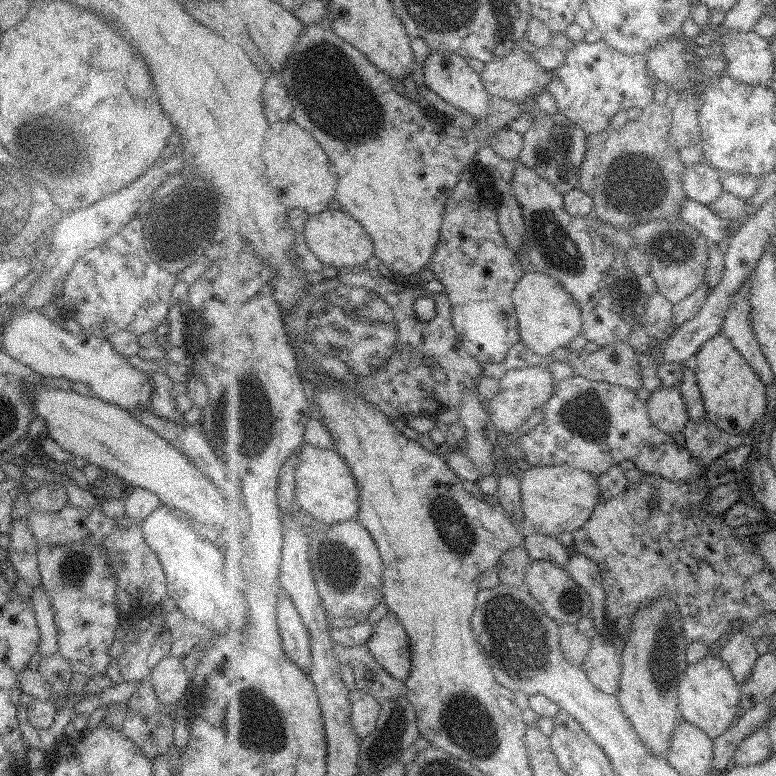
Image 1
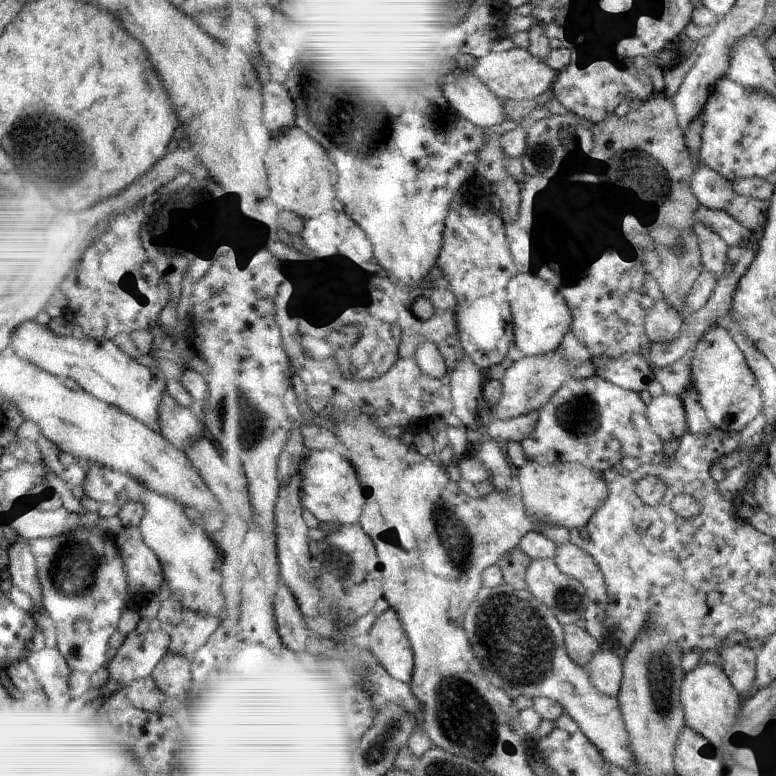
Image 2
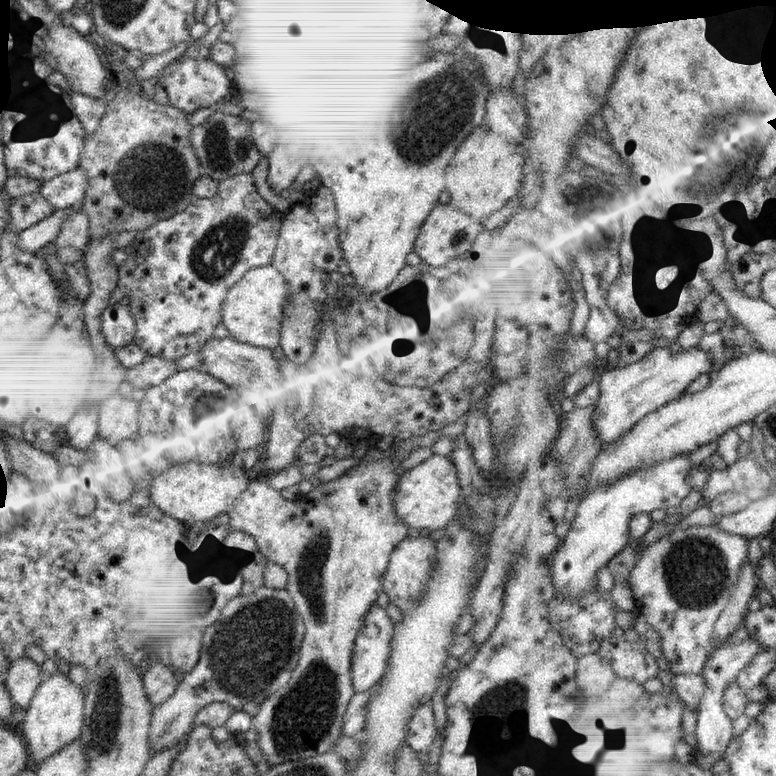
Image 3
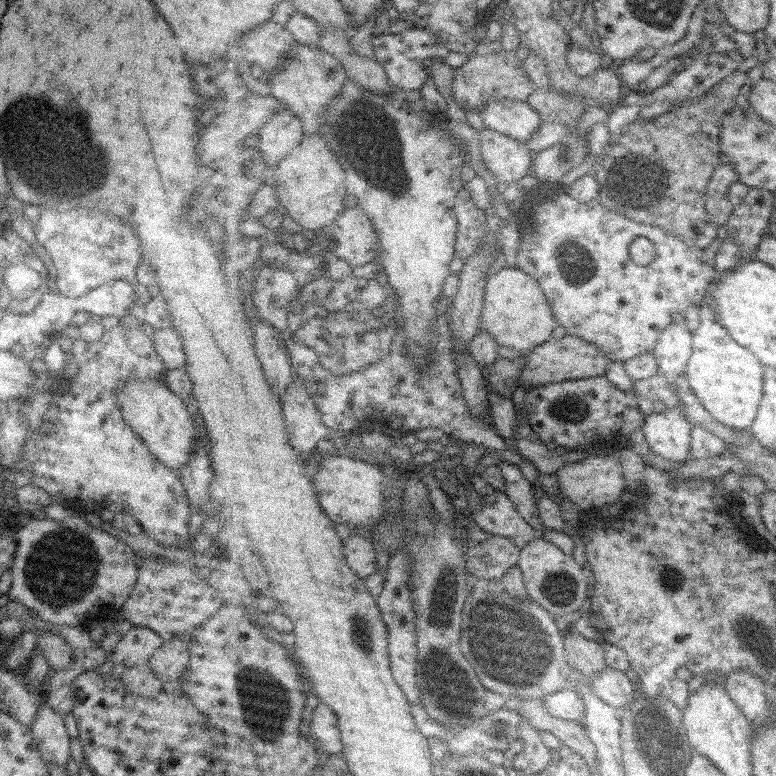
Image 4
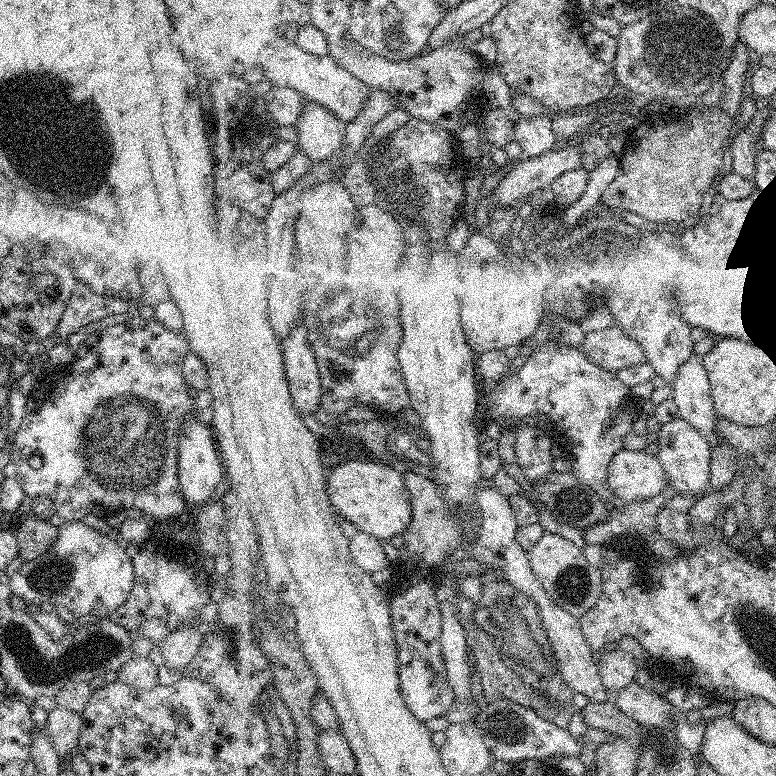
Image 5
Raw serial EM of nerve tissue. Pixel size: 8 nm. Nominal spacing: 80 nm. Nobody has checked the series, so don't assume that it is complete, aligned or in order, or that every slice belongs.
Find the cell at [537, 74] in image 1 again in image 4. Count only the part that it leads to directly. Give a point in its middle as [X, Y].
[484, 78]

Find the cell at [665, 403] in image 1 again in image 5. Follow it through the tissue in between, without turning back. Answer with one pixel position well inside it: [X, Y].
[686, 453]

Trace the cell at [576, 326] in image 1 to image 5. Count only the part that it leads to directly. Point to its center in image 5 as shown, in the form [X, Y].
[508, 305]

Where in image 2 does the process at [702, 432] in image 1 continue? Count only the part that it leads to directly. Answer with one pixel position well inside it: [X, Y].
[705, 580]

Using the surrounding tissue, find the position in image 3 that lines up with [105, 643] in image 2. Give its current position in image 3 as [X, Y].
[661, 648]

